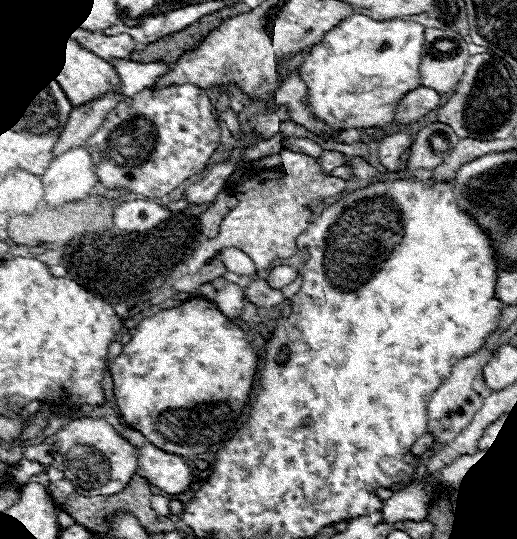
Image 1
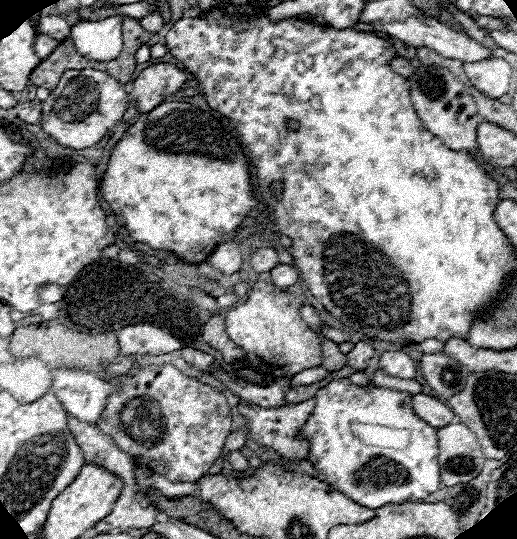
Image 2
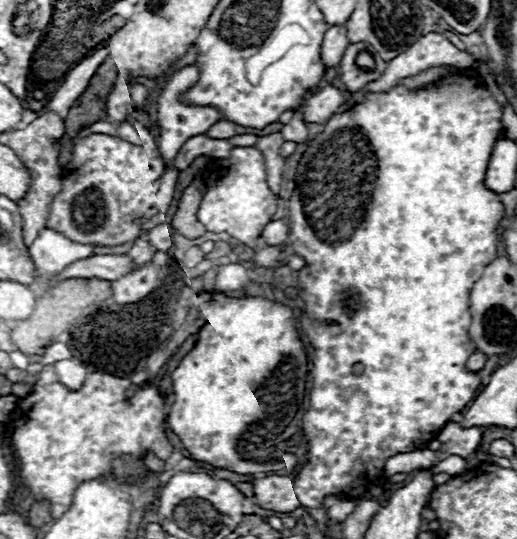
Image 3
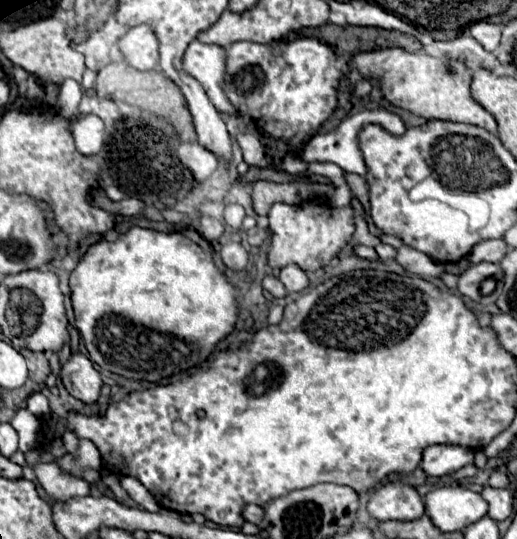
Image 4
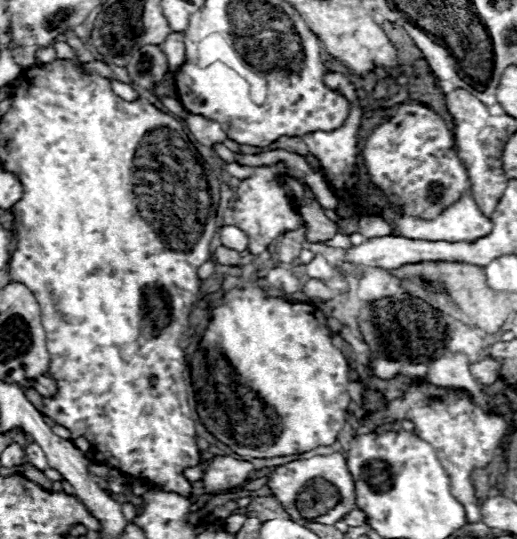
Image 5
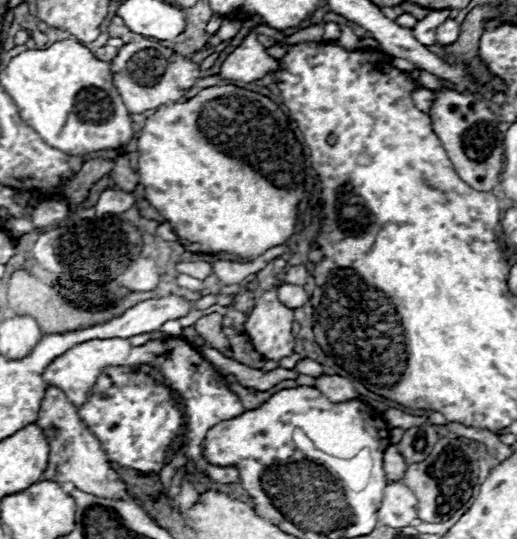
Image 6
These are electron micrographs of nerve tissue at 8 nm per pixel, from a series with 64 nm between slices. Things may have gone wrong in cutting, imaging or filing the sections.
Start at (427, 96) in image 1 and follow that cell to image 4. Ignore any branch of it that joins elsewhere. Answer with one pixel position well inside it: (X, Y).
(492, 251)

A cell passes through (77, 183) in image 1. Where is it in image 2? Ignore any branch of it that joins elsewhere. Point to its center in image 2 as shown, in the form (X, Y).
(83, 393)

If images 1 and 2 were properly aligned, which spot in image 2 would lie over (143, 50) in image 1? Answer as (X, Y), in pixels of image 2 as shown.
(158, 510)

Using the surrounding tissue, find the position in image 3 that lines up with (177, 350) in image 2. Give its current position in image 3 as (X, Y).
(153, 254)

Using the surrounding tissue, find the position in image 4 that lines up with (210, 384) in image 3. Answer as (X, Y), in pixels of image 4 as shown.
(144, 265)

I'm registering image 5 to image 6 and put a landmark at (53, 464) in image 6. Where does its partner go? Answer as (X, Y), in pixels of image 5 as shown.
(505, 133)

